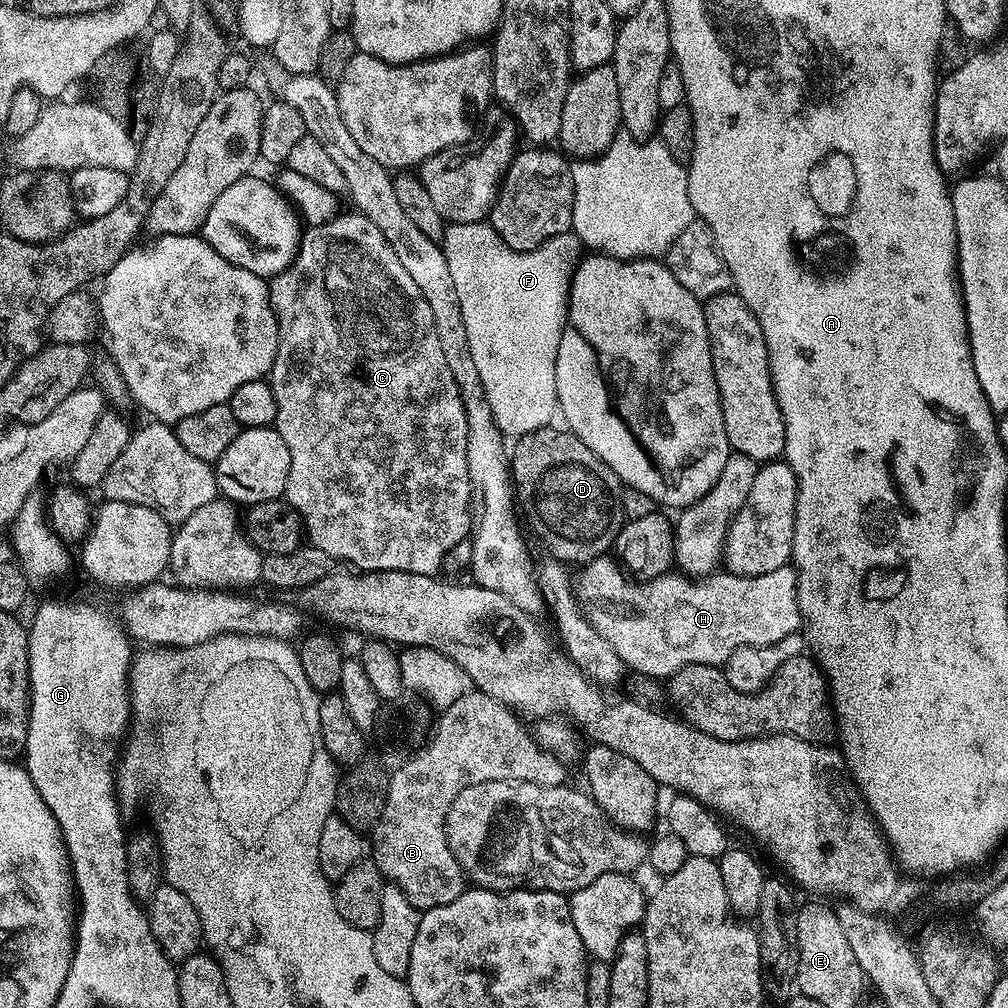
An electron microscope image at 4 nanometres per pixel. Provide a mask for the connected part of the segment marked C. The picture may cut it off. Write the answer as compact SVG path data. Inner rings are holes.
M337 214L324 225L309 227L300 237L300 248L296 252L296 257L292 259L292 265L285 272L280 272L277 276L271 277L270 280L272 309L276 312L276 321L280 327L280 341L278 342L278 350L274 358L274 366L270 373L270 383L274 390L274 402L276 403L276 422L274 427L277 434L282 438L282 442L286 442L286 450L290 450L290 470L286 478L283 499L287 500L290 507L300 515L310 544L326 551L337 562L343 562L345 565L353 564L361 573L406 571L410 574L436 576L439 573L439 568L444 564L444 555L447 552L454 551L463 540L465 543L469 539L470 529L474 524L474 512L470 507L472 503L472 483L470 482L468 459L466 458L466 442L468 441L467 416L470 412L462 402L460 391L458 390L458 382L454 382L454 374L450 374L450 370L446 366L446 357L442 355L442 346L438 342L438 330L434 330L434 314L430 311L430 305L426 303L426 298L422 298L422 290L418 290L418 286L410 279L409 272L402 267L402 262L398 262L398 254L394 254L394 250L390 250L390 242L386 242L386 238L382 238L382 230L378 230L378 226L374 226L374 222L370 222L370 218L359 214L351 215Z

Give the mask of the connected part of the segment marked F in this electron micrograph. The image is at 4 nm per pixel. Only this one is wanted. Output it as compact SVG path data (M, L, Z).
M470 222L469 224L449 223L444 229L442 247L446 254L446 262L450 266L450 274L454 278L454 290L458 290L458 302L462 306L462 322L466 322L466 339L470 342L470 355L474 357L474 366L478 366L478 378L482 378L482 390L486 396L486 412L494 416L498 430L506 438L519 438L530 434L539 428L549 427L552 420L558 416L558 401L556 398L556 359L558 346L564 333L564 325L568 323L568 291L572 285L572 274L582 259L582 245L575 232L569 230L542 242L534 250L519 252L506 242L492 229L488 222Z

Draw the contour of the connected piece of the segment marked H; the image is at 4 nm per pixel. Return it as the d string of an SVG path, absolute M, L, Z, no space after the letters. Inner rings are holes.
M597 558L589 561L579 569L580 577L577 575L574 580L574 593L577 603L580 604L580 610L585 619L588 620L590 626L594 626L594 630L598 630L598 634L602 634L602 638L606 638L606 642L610 642L610 646L614 646L614 654L618 654L618 658L622 658L625 669L641 672L644 676L661 676L667 678L673 676L680 668L685 668L688 664L711 664L713 666L723 665L728 660L730 654L742 646L752 644L754 647L766 646L767 644L777 644L782 638L786 638L792 632L797 631L801 627L800 607L798 606L798 598L796 597L796 569L791 566L785 566L778 570L770 570L770 574L758 574L757 576L735 576L733 572L727 570L717 570L711 574L705 575L703 578L693 578L688 574L665 574L654 578L653 580L645 580L637 582L635 579L626 575L625 569L621 567L615 559Z

